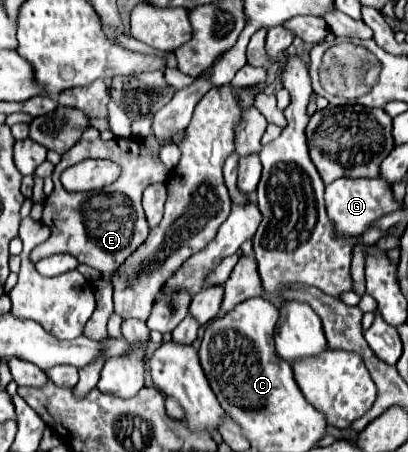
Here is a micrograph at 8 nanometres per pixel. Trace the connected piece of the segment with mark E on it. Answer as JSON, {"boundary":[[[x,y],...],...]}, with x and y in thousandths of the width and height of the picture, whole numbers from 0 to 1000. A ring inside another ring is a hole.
{"boundary":[[[213,281],[213,290],[199,299],[199,308],[150,343],[150,356],[140,361],[130,378],[130,427],[110,440],[105,462],[105,493],[125,507],[125,524],[81,551],[76,577],[91,582],[105,569],[135,564],[135,560],[169,560],[194,582],[208,582],[228,595],[238,595],[257,622],[272,617],[272,604],[301,586],[301,573],[311,573],[365,520],[355,471],[346,458],[346,427],[350,414],[365,405],[404,400],[409,383],[400,361],[380,361],[370,352],[370,338],[355,330],[355,321],[341,308],[272,308],[252,312],[243,303],[243,290],[233,281]],[[208,352],[267,352],[297,369],[297,392],[243,418],[243,423],[203,423],[203,427],[174,427],[164,423],[145,387],[169,369],[189,365]]]}

